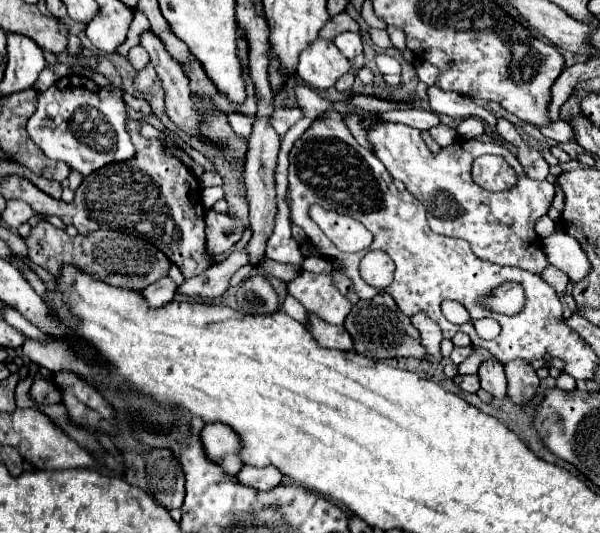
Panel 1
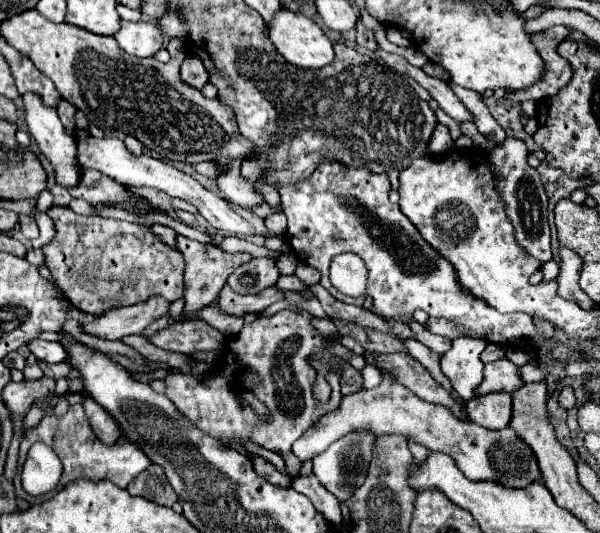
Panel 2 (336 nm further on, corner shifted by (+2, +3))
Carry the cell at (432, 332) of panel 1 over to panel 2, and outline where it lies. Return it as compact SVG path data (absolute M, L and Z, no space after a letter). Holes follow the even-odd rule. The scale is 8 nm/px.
M454 338L452 348L440 356L442 372L464 400L470 400L474 388L482 382L484 364L480 362L480 352L484 348L486 342L480 338Z

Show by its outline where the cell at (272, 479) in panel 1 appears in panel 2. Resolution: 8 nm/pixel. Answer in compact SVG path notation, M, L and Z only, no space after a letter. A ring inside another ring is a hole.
M386 374L380 386L344 396L340 408L322 416L322 420L312 424L304 432L304 436L298 442L294 442L292 454L300 462L312 460L338 438L346 436L346 432L354 430L366 430L372 432L374 436L400 434L408 440L426 446L428 450L448 452L456 460L456 466L462 470L462 474L470 480L494 480L512 488L524 488L526 484L540 480L540 470L532 448L524 444L512 428L488 430L474 422L464 422L458 416L454 416L454 412L448 406L428 404L420 400L416 394L412 394L408 388L402 388Z

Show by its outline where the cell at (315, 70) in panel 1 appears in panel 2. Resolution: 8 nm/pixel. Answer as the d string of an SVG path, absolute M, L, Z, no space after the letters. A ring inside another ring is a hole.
M280 10L278 16L268 26L268 36L274 42L276 50L294 66L308 68L308 70L318 70L318 68L324 68L326 64L330 64L334 60L334 44L322 32L322 28L314 20L306 18L304 14L290 12L290 10Z

